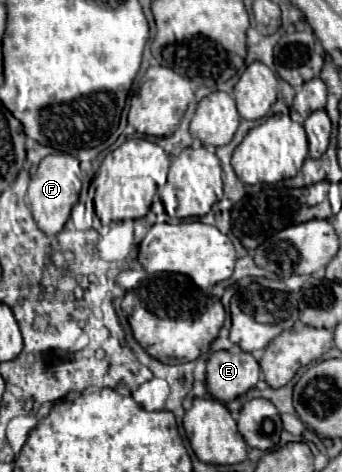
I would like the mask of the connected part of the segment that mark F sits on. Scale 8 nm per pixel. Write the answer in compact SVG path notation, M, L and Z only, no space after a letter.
M58 153L58 155L48 155L40 161L40 165L36 167L36 173L30 177L30 187L28 187L28 199L30 199L30 207L32 207L32 215L34 221L38 223L38 227L48 235L48 237L56 237L66 219L70 217L72 205L78 201L80 195L80 167L78 167L78 159L68 155L68 153Z

